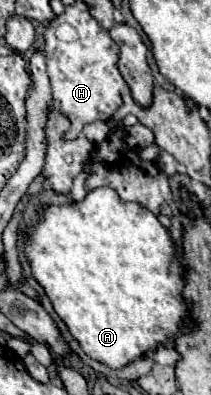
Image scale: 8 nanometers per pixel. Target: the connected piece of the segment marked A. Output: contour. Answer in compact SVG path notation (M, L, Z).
M98 187L80 203L46 207L42 217L42 223L30 229L26 257L32 265L32 275L44 287L54 311L68 325L86 355L112 369L120 369L146 351L166 345L170 337L180 333L180 323L192 323L190 305L182 297L184 271L176 259L176 247L168 229L154 213L138 203L122 203L110 187Z

